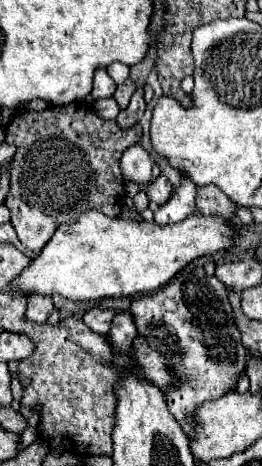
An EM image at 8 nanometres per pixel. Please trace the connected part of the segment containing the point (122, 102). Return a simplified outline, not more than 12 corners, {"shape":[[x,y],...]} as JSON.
{"shape":[[130,78],[116,88],[114,100],[120,108],[128,106],[136,86]]}

